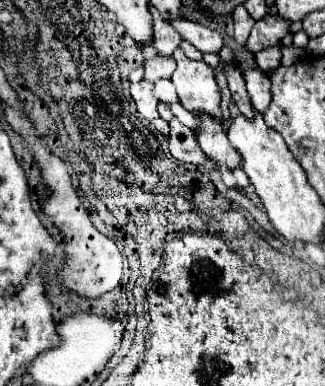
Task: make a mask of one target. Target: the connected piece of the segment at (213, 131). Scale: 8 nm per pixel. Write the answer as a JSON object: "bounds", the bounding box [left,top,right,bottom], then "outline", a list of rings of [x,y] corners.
{"bounds":[196,114,240,168],"outline":[[[204,114],[204,116],[200,116],[200,124],[198,124],[196,132],[198,132],[200,148],[204,150],[204,154],[208,158],[212,158],[216,162],[224,162],[228,168],[240,166],[240,156],[230,146],[226,132],[222,128],[222,122],[218,122],[214,118],[206,118],[206,114]]]}

